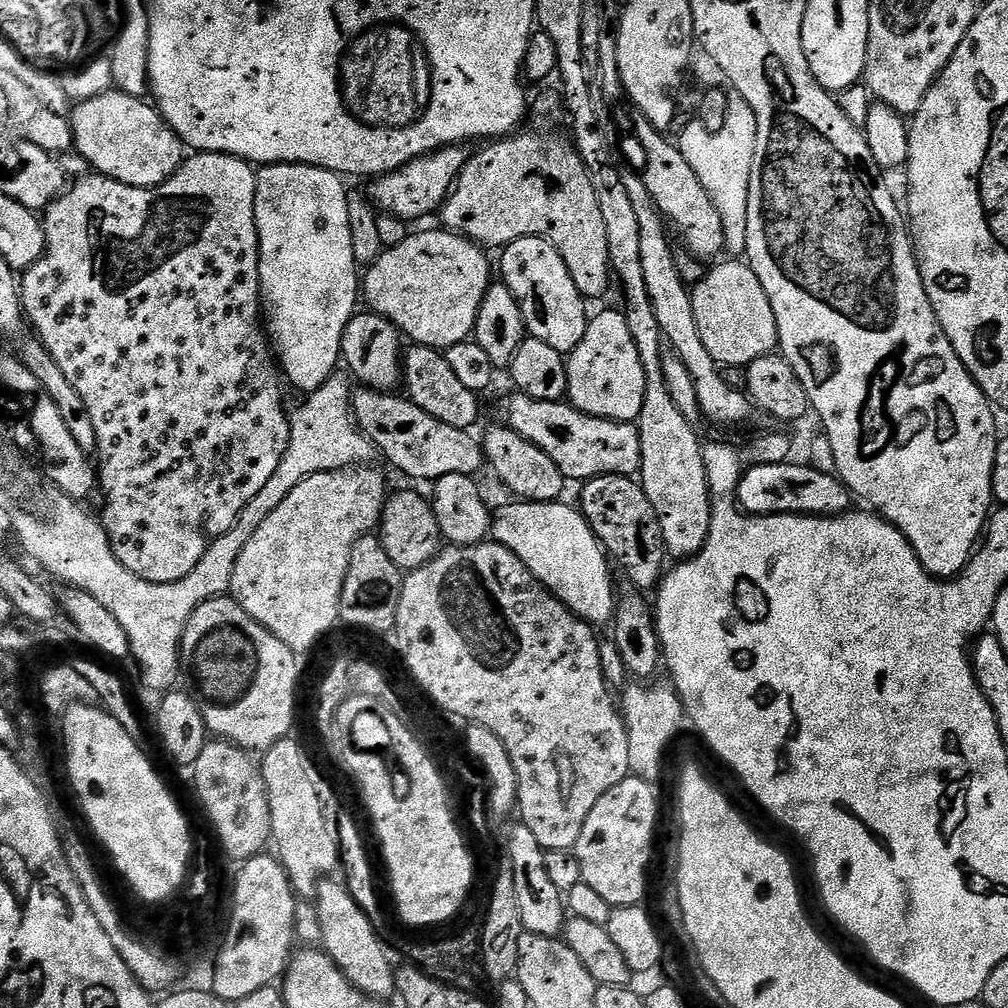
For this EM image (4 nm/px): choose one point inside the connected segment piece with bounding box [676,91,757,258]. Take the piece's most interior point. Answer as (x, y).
(724, 171)

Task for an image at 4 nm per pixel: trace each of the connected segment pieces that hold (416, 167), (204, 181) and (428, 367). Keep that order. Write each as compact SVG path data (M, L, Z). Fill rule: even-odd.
M452 145L436 152L429 152L425 156L412 160L396 171L388 172L377 177L368 189L369 199L382 212L402 217L415 222L432 213L437 213L447 200L448 193L454 186L454 181L470 159L469 152L461 145Z
M196 152L185 159L184 163L180 165L180 168L170 179L162 182L156 188L130 186L129 184L112 180L109 176L101 176L99 174L82 176L71 187L61 192L47 208L43 209L44 252L40 255L40 260L34 262L34 266L23 269L22 275L18 280L20 285L20 306L24 309L24 315L31 331L36 339L44 345L44 348L50 350L50 358L54 358L54 362L58 362L59 369L66 376L66 382L70 382L70 386L74 386L74 390L78 390L78 394L82 394L82 402L86 402L86 410L90 414L90 422L94 422L94 434L96 435L96 451L94 456L96 460L97 458L100 459L100 464L98 462L98 488L100 492L104 491L104 516L102 515L102 523L108 535L108 541L112 547L114 558L118 558L118 562L122 562L122 566L126 566L126 570L130 570L130 574L138 574L138 578L146 578L146 582L165 584L166 582L178 582L178 578L186 578L186 574L190 574L190 570L194 570L194 566L198 566L198 562L202 562L202 554L206 554L209 544L217 540L222 534L230 531L238 518L238 514L242 514L246 502L250 502L250 498L254 498L254 494L258 494L258 490L262 490L262 486L266 486L266 482L270 482L270 474L274 474L274 470L278 470L278 466L282 462L290 442L290 416L287 411L284 413L284 396L280 393L282 376L278 371L277 361L270 351L270 344L266 339L265 329L262 327L260 239L258 238L256 215L254 214L256 173L257 169L253 165L237 156L231 156L225 152Z
M412 346L402 356L402 384L408 387L407 399L414 402L426 414L438 418L438 422L446 422L446 426L475 429L480 420L481 397L468 389L460 379L450 370L450 362L446 362L444 352L434 348Z

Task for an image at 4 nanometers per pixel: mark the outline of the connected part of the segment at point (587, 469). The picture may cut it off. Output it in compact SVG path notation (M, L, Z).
M519 394L509 398L504 416L508 419L505 420L507 427L554 458L565 481L587 482L596 476L635 477L640 471L642 446L640 430L635 423L620 424L617 420L594 418L567 402L546 402Z

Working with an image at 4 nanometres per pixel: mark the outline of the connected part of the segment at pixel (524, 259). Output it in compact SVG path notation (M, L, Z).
M518 238L507 248L499 253L500 268L498 264L499 279L514 294L518 306L522 310L524 327L527 335L534 340L546 342L546 346L554 346L561 354L567 354L575 350L578 342L582 342L582 334L586 334L590 311L586 305L586 298L578 290L574 278L570 278L570 270L566 270L566 262L562 262L562 254L554 250L550 242L542 238Z

